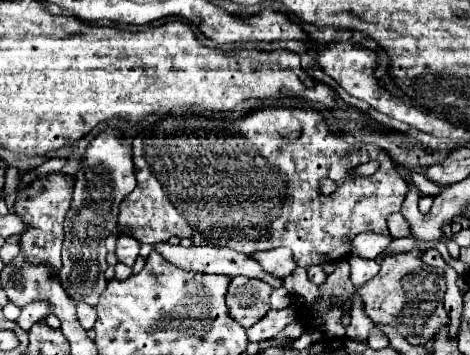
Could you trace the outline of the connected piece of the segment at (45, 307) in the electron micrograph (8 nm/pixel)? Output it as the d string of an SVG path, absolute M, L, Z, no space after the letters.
M32 302L22 308L22 314L18 316L16 324L20 324L22 330L30 330L32 324L36 324L40 318L46 318L52 312L48 302Z

